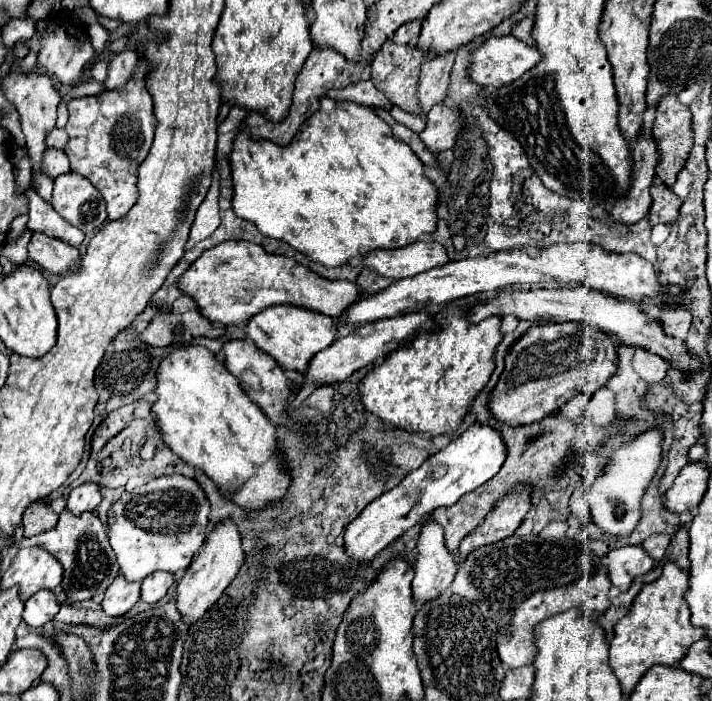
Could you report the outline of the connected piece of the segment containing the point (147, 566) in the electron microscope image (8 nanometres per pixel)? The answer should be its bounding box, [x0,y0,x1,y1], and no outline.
[107,475,209,603]

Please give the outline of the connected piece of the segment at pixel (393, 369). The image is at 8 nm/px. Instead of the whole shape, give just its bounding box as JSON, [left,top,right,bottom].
[361,305,501,437]

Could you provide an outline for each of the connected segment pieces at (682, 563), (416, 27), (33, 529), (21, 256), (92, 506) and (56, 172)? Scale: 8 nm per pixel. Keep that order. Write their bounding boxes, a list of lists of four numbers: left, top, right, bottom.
[[669,527,689,569],[393,21,421,43],[23,501,59,537],[3,229,31,267],[67,485,101,515],[41,149,69,179]]

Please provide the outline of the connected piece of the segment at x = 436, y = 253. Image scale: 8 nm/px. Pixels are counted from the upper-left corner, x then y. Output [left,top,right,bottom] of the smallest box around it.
[365,241,449,279]

